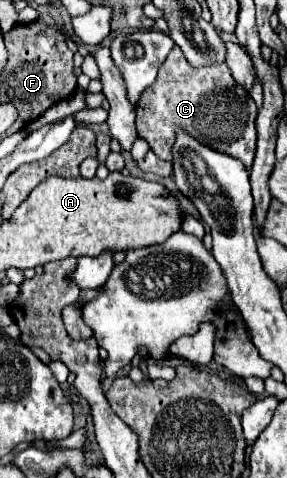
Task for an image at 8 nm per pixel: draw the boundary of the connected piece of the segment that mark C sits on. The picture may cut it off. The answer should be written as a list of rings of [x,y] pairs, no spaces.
[[[174,46],[158,70],[156,84],[146,88],[136,104],[136,126],[138,136],[144,138],[162,160],[172,160],[176,132],[184,130],[200,144],[238,158],[246,170],[250,170],[256,152],[256,114],[258,108],[250,92],[240,88],[226,64],[192,68],[180,48]]]

